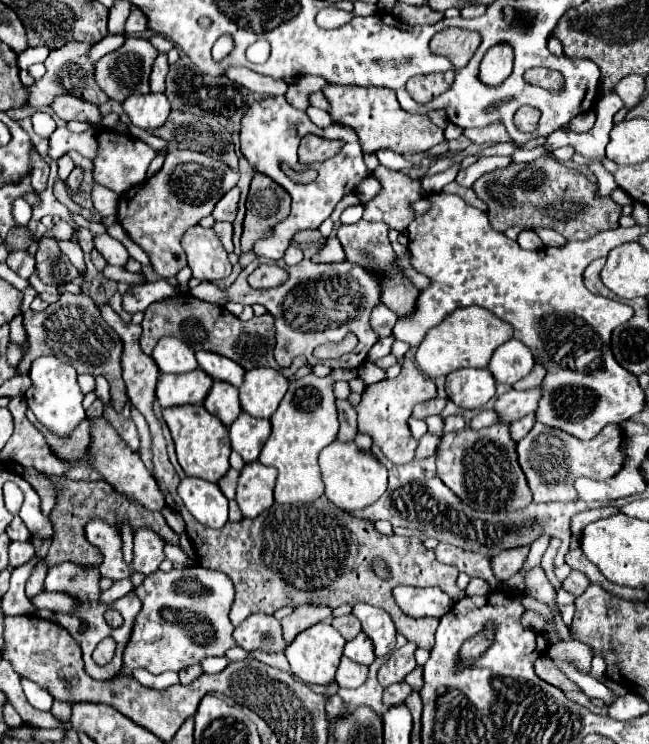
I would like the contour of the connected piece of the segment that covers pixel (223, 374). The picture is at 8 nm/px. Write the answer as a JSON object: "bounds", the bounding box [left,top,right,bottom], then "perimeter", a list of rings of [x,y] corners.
{"bounds":[197,350,245,388],"perimeter":[[[201,350],[201,352],[197,352],[197,362],[199,362],[199,368],[205,370],[213,380],[229,382],[235,388],[239,388],[245,378],[245,370],[241,366],[237,366],[237,362],[231,362],[225,356]]]}

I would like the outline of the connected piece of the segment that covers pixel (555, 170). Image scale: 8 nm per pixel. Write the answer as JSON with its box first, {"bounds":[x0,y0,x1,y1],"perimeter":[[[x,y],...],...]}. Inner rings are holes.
{"bounds":[473,156,621,240],"perimeter":[[[541,156],[527,164],[511,164],[505,170],[483,174],[473,184],[473,190],[489,206],[487,216],[491,228],[497,232],[505,232],[511,226],[551,228],[567,240],[587,240],[597,232],[619,226],[617,220],[621,216],[621,206],[611,198],[601,198],[593,182],[551,156]]]}

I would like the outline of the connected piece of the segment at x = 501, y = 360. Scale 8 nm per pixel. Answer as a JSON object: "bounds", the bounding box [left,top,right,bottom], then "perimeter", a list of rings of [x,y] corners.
{"bounds":[489,338,535,386],"perimeter":[[[511,338],[493,352],[489,362],[489,372],[497,382],[513,386],[517,380],[525,378],[531,372],[533,362],[535,360],[529,348],[523,342]]]}

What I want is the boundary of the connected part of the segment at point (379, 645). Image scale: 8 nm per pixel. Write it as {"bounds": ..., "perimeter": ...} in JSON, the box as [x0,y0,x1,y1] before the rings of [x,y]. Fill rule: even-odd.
{"bounds":[353,604,395,656],"perimeter":[[[355,604],[353,614],[359,618],[363,632],[373,640],[377,656],[387,656],[389,652],[393,652],[395,626],[385,610],[373,608],[369,604]]]}

